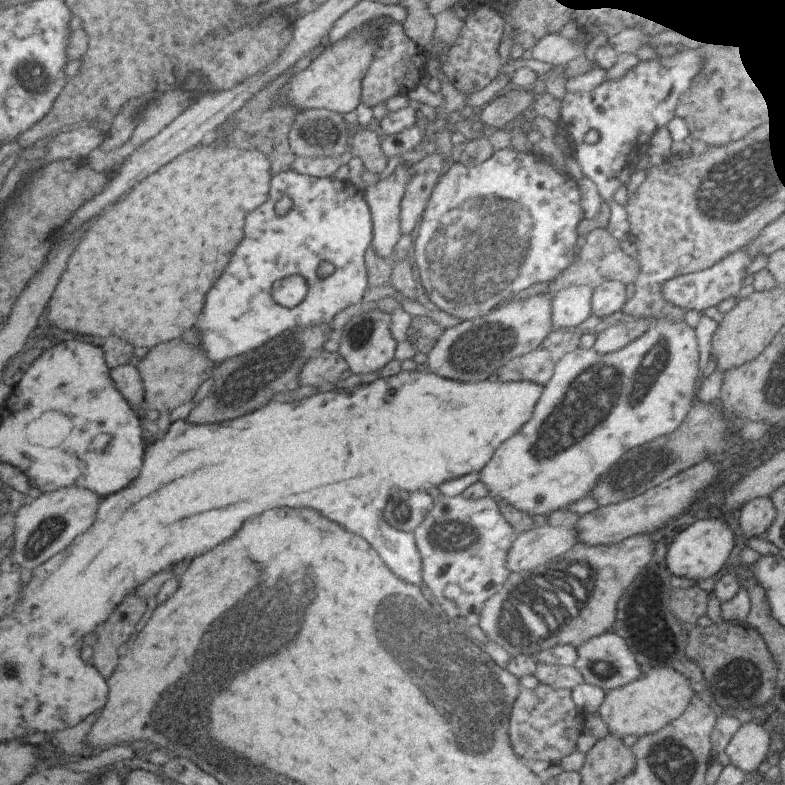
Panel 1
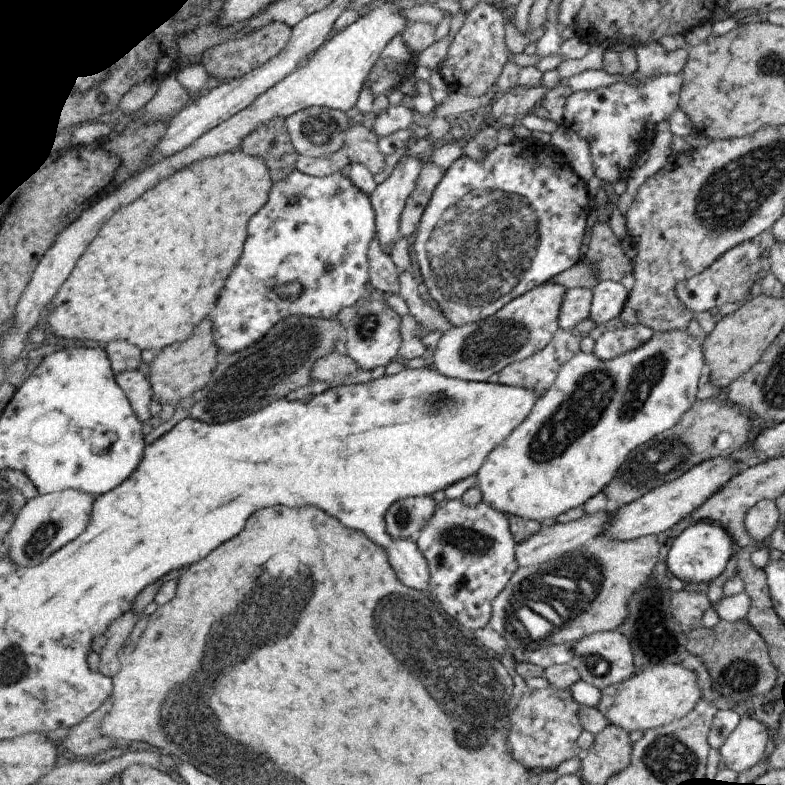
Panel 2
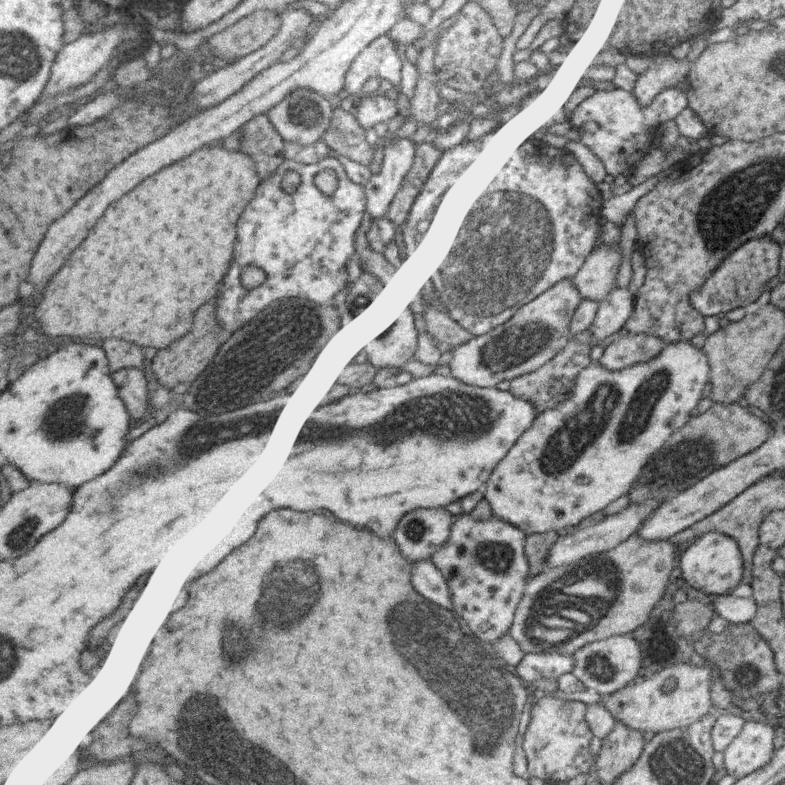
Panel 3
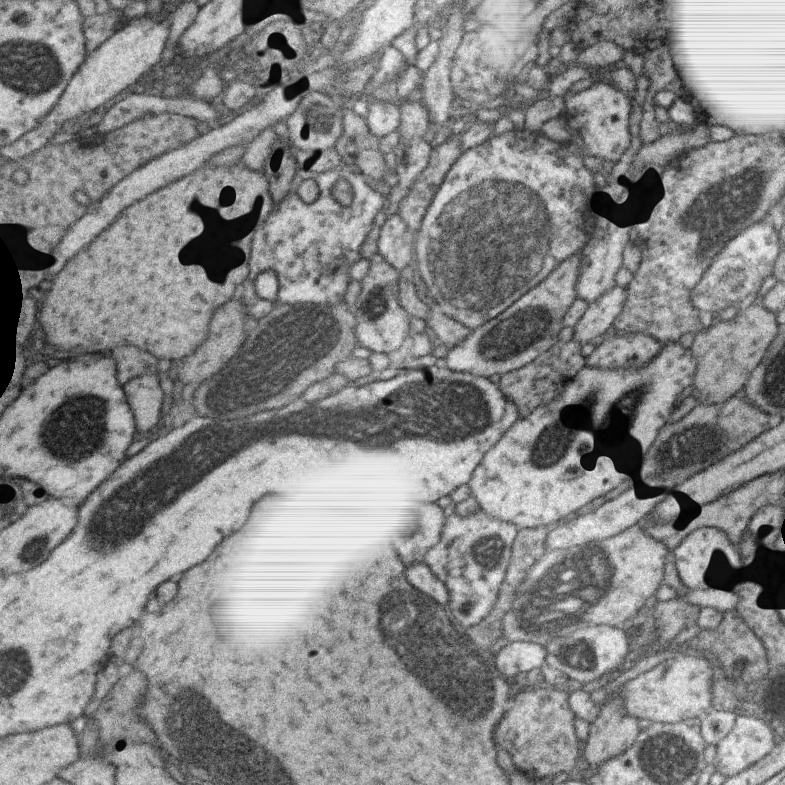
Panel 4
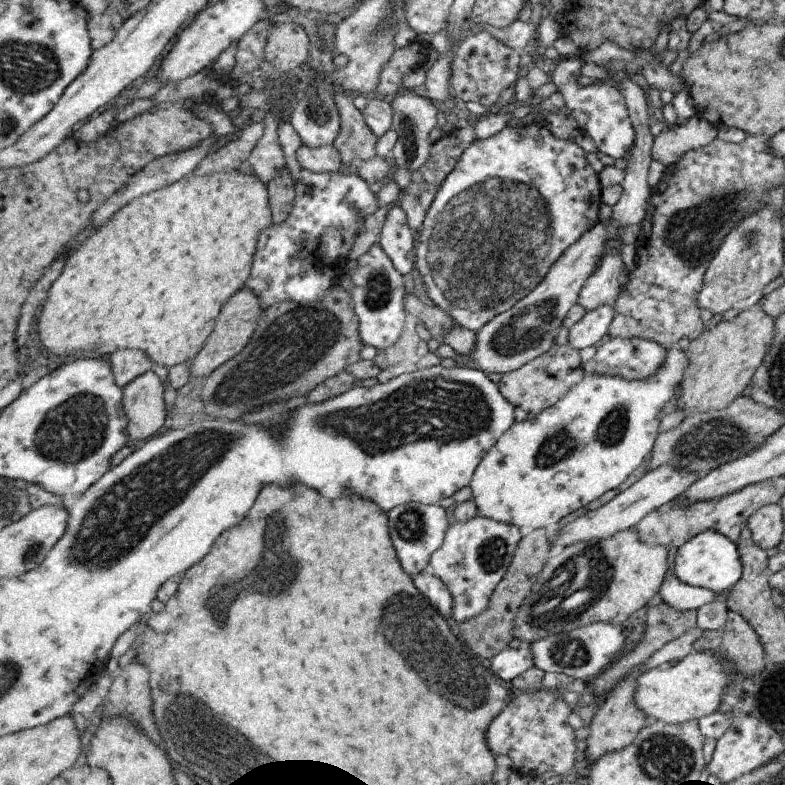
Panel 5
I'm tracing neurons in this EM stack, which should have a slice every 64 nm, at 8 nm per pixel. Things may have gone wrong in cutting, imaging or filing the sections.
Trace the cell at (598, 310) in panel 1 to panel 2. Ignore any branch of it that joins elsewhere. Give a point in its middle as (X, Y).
(610, 297)

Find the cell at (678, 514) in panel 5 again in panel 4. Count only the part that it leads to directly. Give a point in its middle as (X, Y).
(730, 513)

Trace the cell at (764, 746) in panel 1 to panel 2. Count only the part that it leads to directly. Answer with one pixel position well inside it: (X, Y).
(745, 748)

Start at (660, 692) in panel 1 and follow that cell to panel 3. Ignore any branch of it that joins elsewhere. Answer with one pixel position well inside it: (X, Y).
(672, 700)

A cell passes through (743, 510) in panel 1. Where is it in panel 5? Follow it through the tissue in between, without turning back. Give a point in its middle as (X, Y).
(766, 523)

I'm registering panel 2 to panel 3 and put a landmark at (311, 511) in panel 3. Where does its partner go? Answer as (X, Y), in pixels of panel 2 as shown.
(302, 505)

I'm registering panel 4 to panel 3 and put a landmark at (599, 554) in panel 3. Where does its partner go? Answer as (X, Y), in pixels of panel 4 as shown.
(587, 545)

